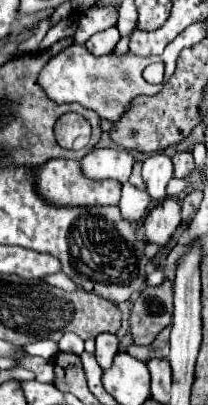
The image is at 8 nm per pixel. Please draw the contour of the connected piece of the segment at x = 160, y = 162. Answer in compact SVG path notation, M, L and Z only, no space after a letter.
M153 154L143 162L143 182L151 200L163 200L165 188L173 178L173 164L167 154Z

